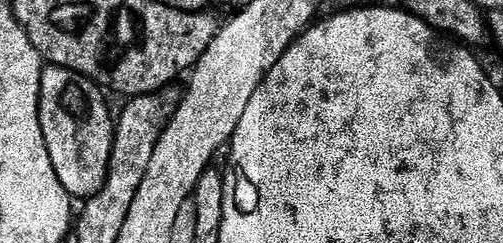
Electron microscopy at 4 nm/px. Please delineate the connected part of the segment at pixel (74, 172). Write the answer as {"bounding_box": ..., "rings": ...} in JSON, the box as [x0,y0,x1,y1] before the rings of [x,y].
{"bounding_box":[39,66,116,198],"rings":[[[47,66],[41,78],[41,98],[39,99],[39,117],[41,130],[45,134],[45,144],[49,146],[49,156],[61,184],[72,198],[90,198],[96,196],[107,180],[107,171],[111,161],[111,147],[115,141],[116,121],[111,120],[111,108],[107,105],[104,89],[87,76],[71,68]]]}

